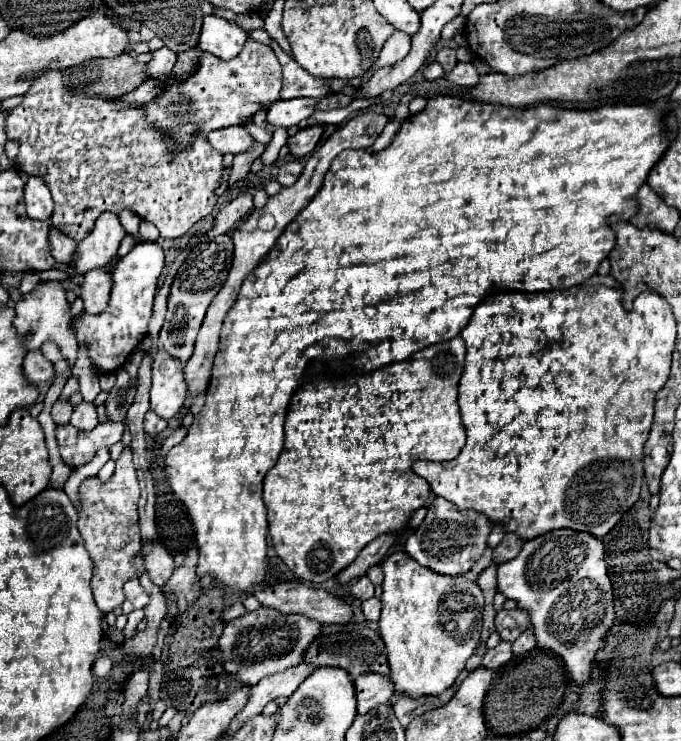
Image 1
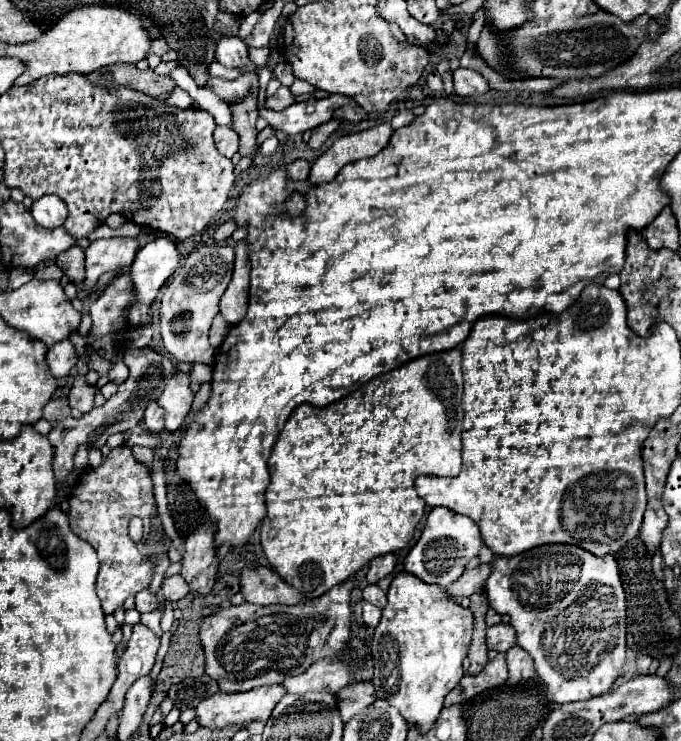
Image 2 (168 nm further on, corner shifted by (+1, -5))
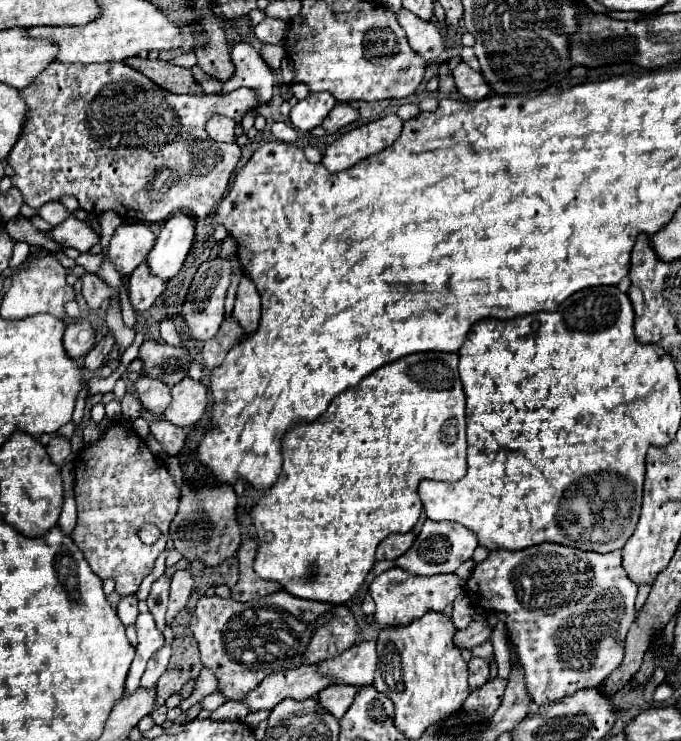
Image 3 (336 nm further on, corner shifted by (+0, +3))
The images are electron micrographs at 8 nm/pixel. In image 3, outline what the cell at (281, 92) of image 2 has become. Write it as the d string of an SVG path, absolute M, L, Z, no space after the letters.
M53 62L35 80L35 86L21 90L21 96L29 106L29 114L23 134L7 162L15 170L13 186L21 190L25 204L39 210L43 204L71 194L87 214L97 216L105 210L113 210L127 222L161 222L177 210L187 210L195 220L209 216L227 190L241 150L235 142L211 142L205 132L205 122L217 114L231 114L237 118L241 112L259 108L255 94L247 88L239 88L227 96L171 94L125 62L87 66L81 62Z

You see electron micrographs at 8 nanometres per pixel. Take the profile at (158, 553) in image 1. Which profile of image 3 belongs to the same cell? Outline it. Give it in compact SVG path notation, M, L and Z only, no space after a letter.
M177 570L171 578L171 596L167 608L167 622L173 622L175 616L185 608L189 594L193 590L193 576L189 570Z

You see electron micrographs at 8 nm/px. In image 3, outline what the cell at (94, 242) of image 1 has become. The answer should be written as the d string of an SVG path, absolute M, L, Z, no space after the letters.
M121 224L109 244L109 258L117 266L119 274L131 276L131 272L147 260L155 240L157 236L147 224Z

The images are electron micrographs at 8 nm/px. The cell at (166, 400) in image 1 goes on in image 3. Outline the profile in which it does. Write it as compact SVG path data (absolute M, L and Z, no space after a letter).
M183 378L175 388L171 388L171 392L173 400L165 410L165 420L173 422L175 426L193 426L197 420L201 420L209 404L207 388L201 382Z

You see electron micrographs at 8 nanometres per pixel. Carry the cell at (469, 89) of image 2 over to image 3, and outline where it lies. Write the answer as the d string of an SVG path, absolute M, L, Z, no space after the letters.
M459 62L455 66L453 78L455 78L455 86L457 86L459 94L463 94L465 100L475 102L489 94L489 86L487 86L487 82L483 82L483 76L479 72L471 70L465 62Z

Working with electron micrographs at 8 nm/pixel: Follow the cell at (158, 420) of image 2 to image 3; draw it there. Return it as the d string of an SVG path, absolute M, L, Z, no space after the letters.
M139 378L135 382L135 392L141 404L153 414L163 414L171 402L171 388L155 378Z

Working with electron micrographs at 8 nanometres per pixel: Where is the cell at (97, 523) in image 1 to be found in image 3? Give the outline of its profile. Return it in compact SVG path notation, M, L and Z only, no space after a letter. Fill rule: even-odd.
M115 422L105 430L105 434L97 440L97 444L85 446L77 456L75 460L75 502L77 502L79 520L77 520L77 526L71 538L83 552L91 570L103 580L113 578L117 584L115 590L119 594L123 596L135 594L143 578L153 570L157 556L165 550L165 542L169 534L167 530L179 504L179 488L175 486L175 480L165 468L163 460L151 454L151 450L145 446L141 438L137 438L131 426ZM145 522L153 522L163 532L163 538L151 546L145 546L137 536L137 530Z

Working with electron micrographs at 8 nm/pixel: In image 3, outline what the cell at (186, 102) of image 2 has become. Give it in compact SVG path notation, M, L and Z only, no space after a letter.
M235 44L231 48L231 62L235 64L235 74L223 84L223 93L227 94L245 86L257 94L261 104L267 104L273 94L275 76L261 54L257 54L251 44Z

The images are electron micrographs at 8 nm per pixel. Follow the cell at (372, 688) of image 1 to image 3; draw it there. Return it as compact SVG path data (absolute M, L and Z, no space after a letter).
M333 684L327 686L325 690L321 690L317 694L317 702L335 718L341 718L347 712L347 706L353 702L357 694L355 686L347 686L347 684Z

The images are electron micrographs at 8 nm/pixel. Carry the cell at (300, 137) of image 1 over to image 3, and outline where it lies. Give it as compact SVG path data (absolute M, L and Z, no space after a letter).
M337 102L335 108L331 110L331 114L325 118L323 128L325 128L329 134L333 134L333 132L337 132L339 128L355 122L357 118L359 118L359 112L357 112L351 104L339 104L339 102Z

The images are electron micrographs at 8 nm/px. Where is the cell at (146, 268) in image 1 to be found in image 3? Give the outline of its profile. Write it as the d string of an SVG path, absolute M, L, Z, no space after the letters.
M187 212L173 214L157 236L157 244L147 256L151 274L171 280L183 266L195 240L195 220Z

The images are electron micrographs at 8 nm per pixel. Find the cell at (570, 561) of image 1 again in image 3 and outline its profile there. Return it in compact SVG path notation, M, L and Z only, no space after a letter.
M531 546L531 550L493 550L487 560L479 562L471 574L471 578L465 582L465 592L469 596L475 596L477 602L473 602L477 608L487 610L487 612L503 612L507 616L505 626L507 626L507 634L509 640L513 644L515 656L517 656L517 664L523 668L525 674L525 686L527 686L527 694L531 698L531 702L535 704L549 704L555 700L561 700L577 690L583 688L599 688L601 682L623 662L625 656L625 636L629 626L635 622L637 612L635 612L635 598L637 598L637 586L627 578L623 566L621 566L621 552L611 552L611 554L597 554L597 552L583 552L583 550L575 550L575 548L567 548L567 546Z

